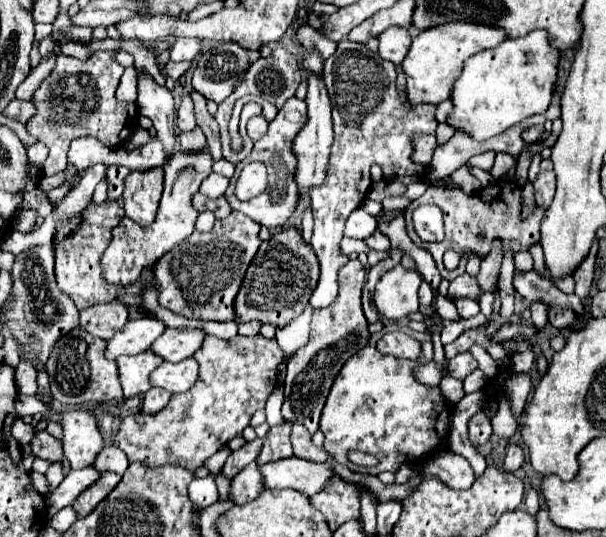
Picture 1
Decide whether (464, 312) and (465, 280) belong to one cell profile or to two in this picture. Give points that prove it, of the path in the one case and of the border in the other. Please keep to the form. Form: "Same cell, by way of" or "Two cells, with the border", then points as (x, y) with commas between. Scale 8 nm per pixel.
Two cells, with the border (453, 301), (464, 297), (469, 297), (477, 301)

